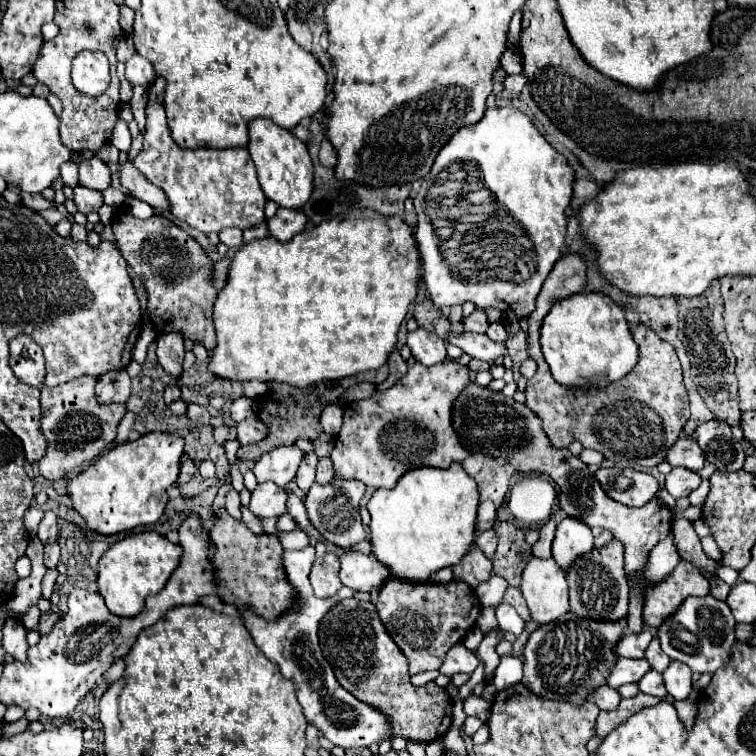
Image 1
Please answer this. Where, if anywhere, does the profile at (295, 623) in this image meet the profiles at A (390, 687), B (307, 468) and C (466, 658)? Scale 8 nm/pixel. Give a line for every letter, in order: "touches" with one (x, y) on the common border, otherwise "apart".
A: touches (335, 674)
B: apart
C: apart

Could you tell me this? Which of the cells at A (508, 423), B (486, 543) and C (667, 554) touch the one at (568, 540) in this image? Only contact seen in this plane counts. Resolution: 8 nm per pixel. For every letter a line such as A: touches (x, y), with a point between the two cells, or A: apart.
A: touches (579, 520)
B: apart
C: apart

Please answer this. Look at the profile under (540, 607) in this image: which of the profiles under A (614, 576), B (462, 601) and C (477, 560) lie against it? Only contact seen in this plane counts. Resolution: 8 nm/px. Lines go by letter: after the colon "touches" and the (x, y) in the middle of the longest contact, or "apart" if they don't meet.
A: touches (568, 591)
B: apart
C: apart

